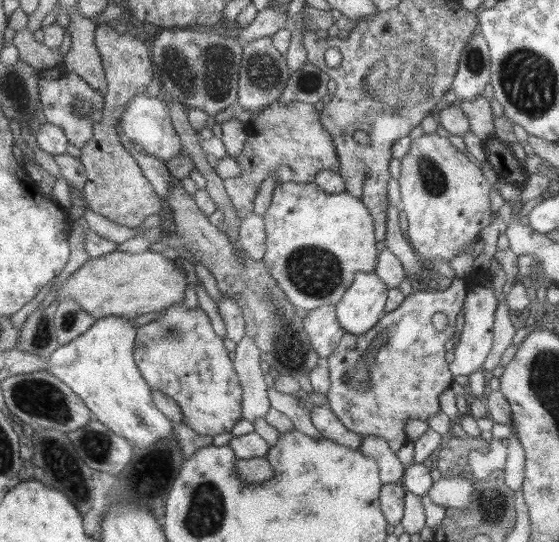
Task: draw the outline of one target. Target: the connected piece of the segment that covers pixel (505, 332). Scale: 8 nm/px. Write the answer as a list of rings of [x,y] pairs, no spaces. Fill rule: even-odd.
[[[501,301],[495,311],[493,344],[490,353],[487,355],[483,368],[492,371],[500,366],[503,353],[512,344],[512,338],[515,336],[515,327],[513,327],[513,312],[507,306],[505,301]]]

